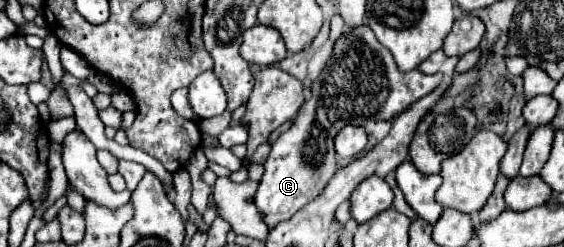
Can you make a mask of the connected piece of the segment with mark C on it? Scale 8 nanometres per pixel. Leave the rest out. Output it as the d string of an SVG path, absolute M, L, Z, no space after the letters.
M367 25L347 31L345 37L335 43L333 53L343 55L327 61L323 73L313 83L311 97L295 117L295 123L273 143L273 149L263 163L265 173L259 181L255 205L269 229L291 219L305 203L311 203L327 187L337 171L333 137L341 127L365 125L371 119L393 119L443 81L443 75L425 75L417 69L401 73L393 55L377 41Z

